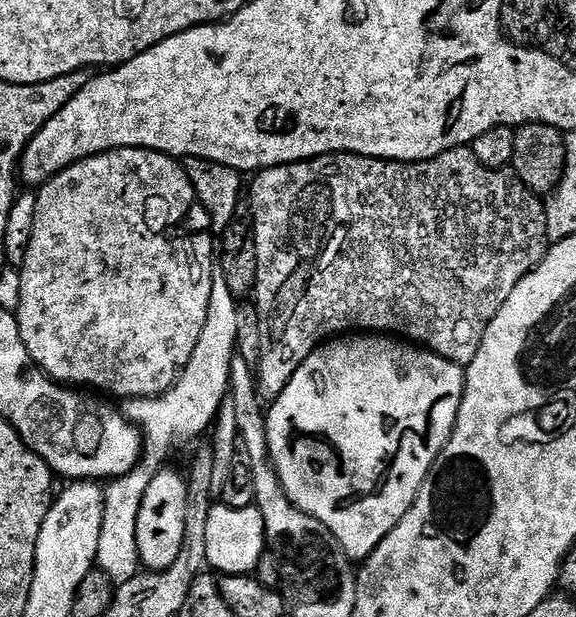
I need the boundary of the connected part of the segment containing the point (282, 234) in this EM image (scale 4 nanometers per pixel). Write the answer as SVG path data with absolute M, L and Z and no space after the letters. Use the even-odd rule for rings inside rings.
M458 146L455 150L449 150L432 160L424 160L423 162L389 162L383 158L369 158L359 154L326 154L322 158L309 158L303 162L293 162L283 166L273 166L267 170L259 170L253 175L253 178L254 183L248 186L248 192L250 188L250 211L248 211L248 217L254 228L254 243L256 244L256 284L254 285L252 302L258 309L260 324L260 356L256 367L256 381L258 384L258 396L266 404L275 402L280 396L280 392L284 392L284 388L288 388L288 380L292 380L292 376L300 368L300 364L304 364L304 360L308 360L308 356L313 350L318 349L324 340L345 335L347 333L345 330L350 330L349 332L377 332L382 336L397 336L407 343L417 344L419 347L431 350L433 354L444 356L444 360L455 362L457 366L463 368L469 366L476 356L476 352L480 352L480 344L484 340L484 332L488 332L488 324L492 324L496 312L500 312L500 308L504 304L504 300L508 300L508 296L512 296L512 288L516 288L516 284L520 284L520 280L524 280L524 276L528 276L542 263L542 257L548 249L546 207L543 199L531 194L526 189L526 185L519 178L515 178L509 169L489 170L484 168L480 164L480 160L476 160L476 156L472 156L470 149L464 146Z

